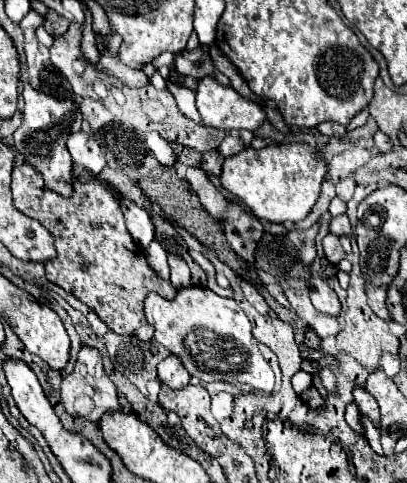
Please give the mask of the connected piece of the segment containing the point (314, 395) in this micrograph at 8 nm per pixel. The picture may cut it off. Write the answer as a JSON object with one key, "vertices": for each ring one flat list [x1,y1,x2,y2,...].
{"vertices":[[311,385,308,390,303,392,300,397,310,408,313,409,318,408,324,403,320,393,313,385]]}

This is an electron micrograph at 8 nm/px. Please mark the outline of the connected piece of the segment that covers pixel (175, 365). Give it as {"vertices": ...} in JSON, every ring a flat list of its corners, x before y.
{"vertices":[[167,356,165,360,159,362,159,380,163,384,167,384,171,390,179,390,179,388,185,388,191,380,189,372,183,368,181,360,177,356]]}

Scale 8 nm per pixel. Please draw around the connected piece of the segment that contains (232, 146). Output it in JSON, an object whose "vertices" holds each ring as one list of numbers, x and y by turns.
{"vertices":[[229,130,227,136,225,136,225,140,219,146,221,156,229,158,229,156,245,150,249,146,251,138,253,138,253,132,247,132,247,130]]}

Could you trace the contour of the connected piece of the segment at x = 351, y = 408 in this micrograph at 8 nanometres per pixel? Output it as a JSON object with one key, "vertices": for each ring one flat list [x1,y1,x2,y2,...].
{"vertices":[[355,402,347,404,347,408,345,408,345,420,347,420,347,424,349,424,351,428,355,428,355,430,359,430,359,432,363,432,363,428,361,428,361,424,359,424,359,418,361,418,361,412,357,410]]}

